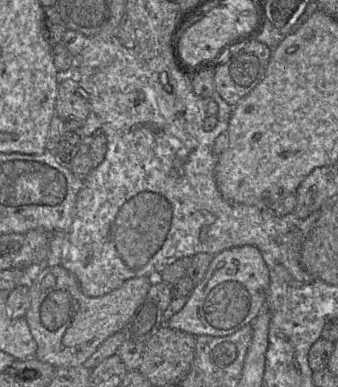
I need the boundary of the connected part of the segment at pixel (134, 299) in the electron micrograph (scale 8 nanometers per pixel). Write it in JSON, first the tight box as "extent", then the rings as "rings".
{"extent":[25,264,151,368],"rings":[[[44,264],[35,269],[28,279],[30,306],[25,315],[37,343],[35,358],[55,368],[83,365],[106,339],[123,329],[151,286],[149,278],[133,278],[109,294],[91,298],[82,292],[76,277],[62,265]]]}

